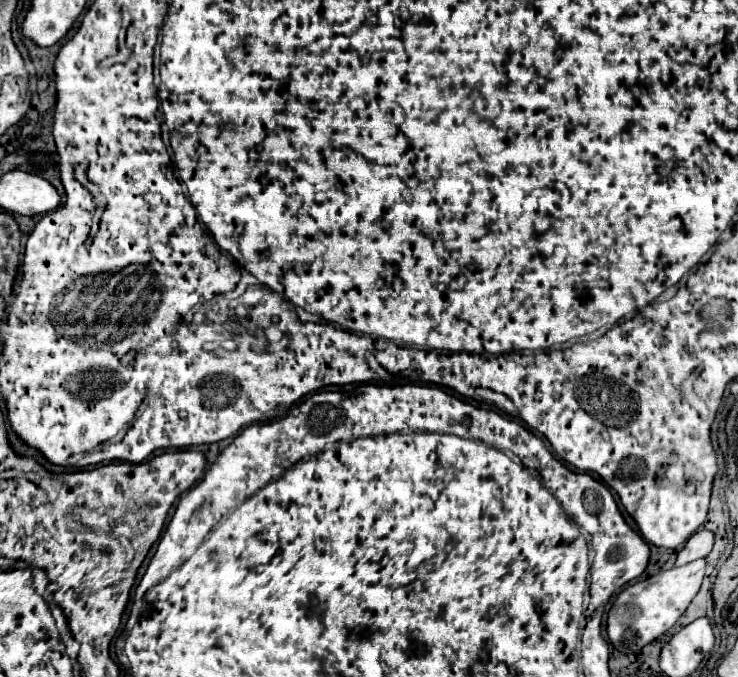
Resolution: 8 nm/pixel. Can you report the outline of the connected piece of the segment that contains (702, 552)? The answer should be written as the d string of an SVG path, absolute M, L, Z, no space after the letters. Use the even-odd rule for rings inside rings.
M702 530L702 532L696 532L684 546L682 550L678 552L678 558L676 558L676 566L684 566L692 560L698 560L698 558L704 558L714 546L714 534L708 532L708 530Z

